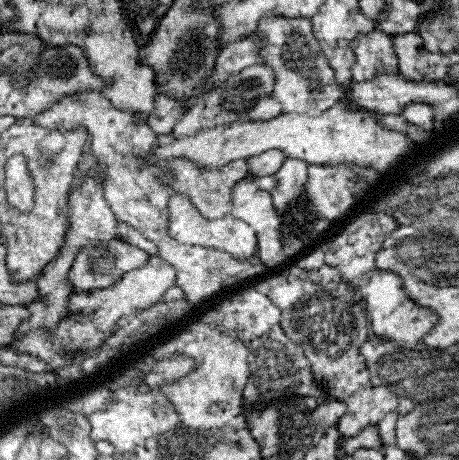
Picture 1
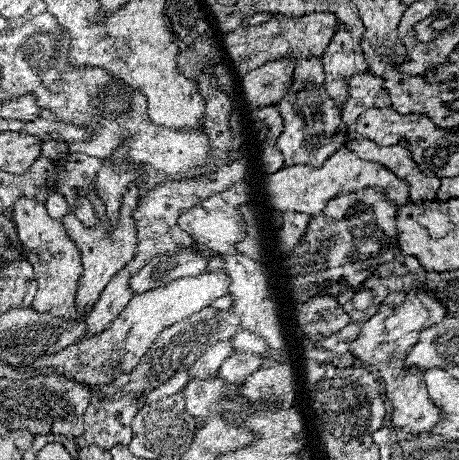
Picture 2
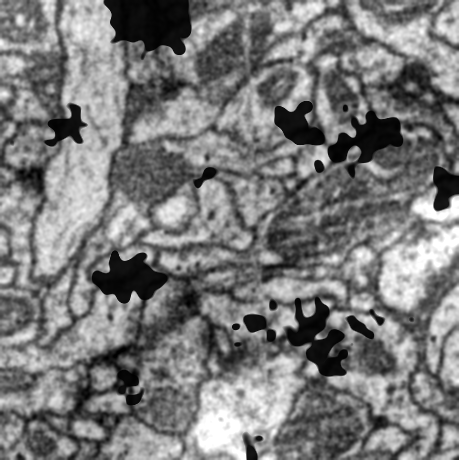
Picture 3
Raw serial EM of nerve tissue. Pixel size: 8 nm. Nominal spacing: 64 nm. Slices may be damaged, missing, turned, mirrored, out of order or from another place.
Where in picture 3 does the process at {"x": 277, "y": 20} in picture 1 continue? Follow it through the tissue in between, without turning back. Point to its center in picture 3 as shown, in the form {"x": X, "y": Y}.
{"x": 345, "y": 116}

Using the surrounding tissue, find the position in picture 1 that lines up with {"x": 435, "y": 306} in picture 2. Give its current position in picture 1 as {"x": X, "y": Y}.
{"x": 392, "y": 216}

